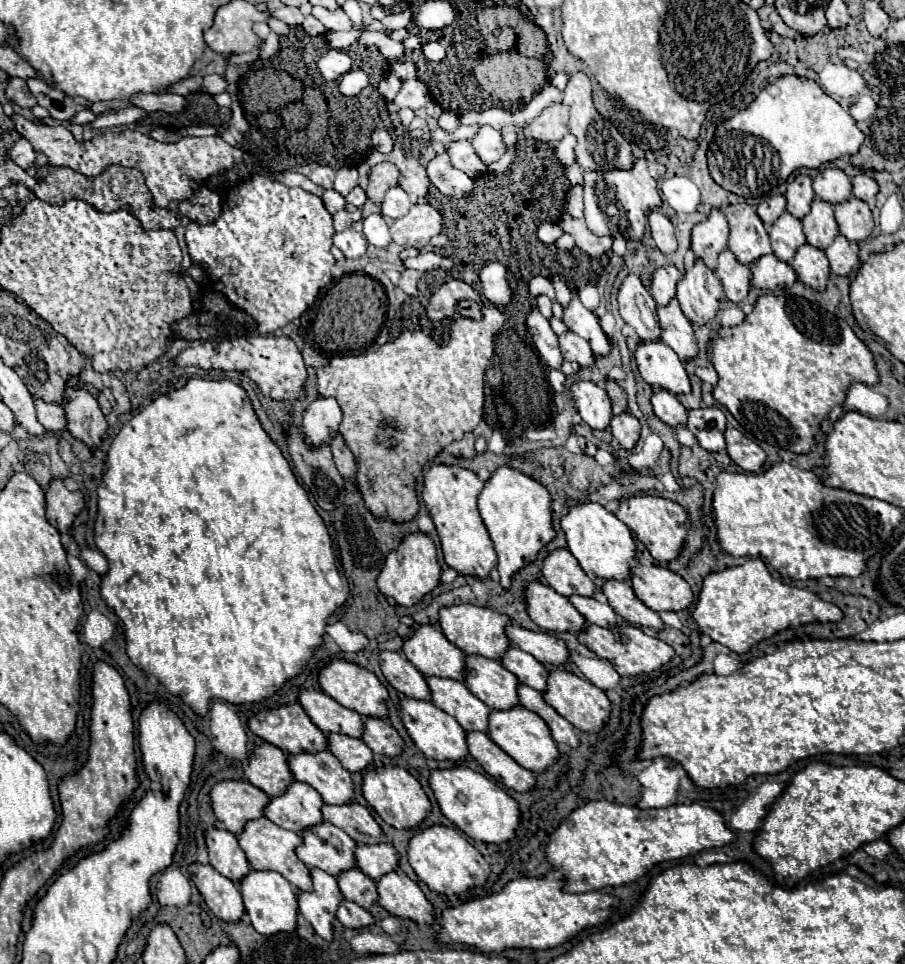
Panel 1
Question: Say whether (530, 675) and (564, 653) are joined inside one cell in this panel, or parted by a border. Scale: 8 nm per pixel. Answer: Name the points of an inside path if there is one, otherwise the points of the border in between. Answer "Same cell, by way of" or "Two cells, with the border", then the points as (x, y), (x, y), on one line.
Two cells, with the border (512, 644), (516, 645), (520, 650), (532, 654), (536, 660), (547, 665), (550, 669)

